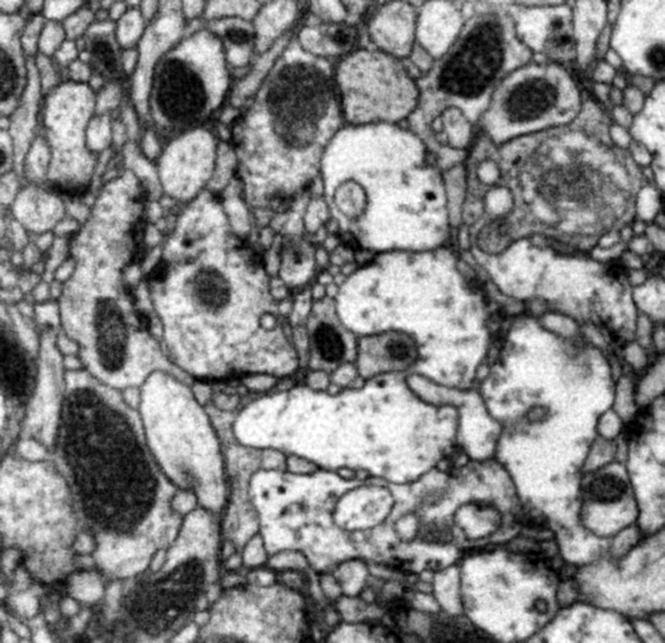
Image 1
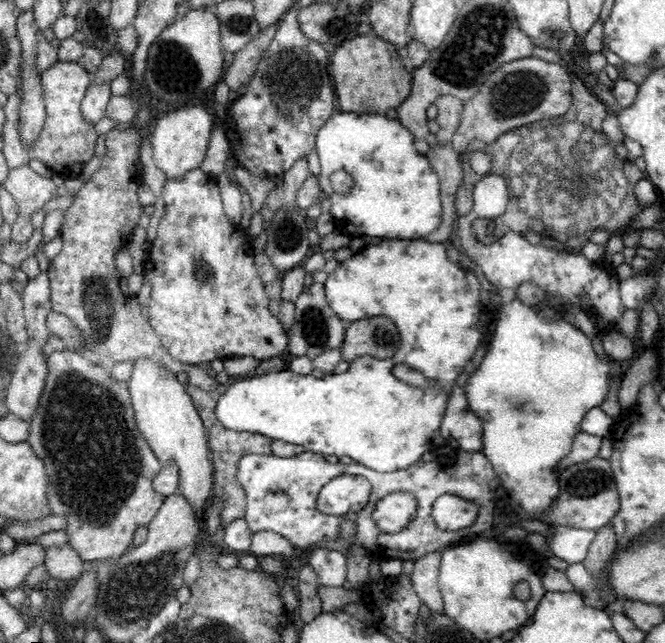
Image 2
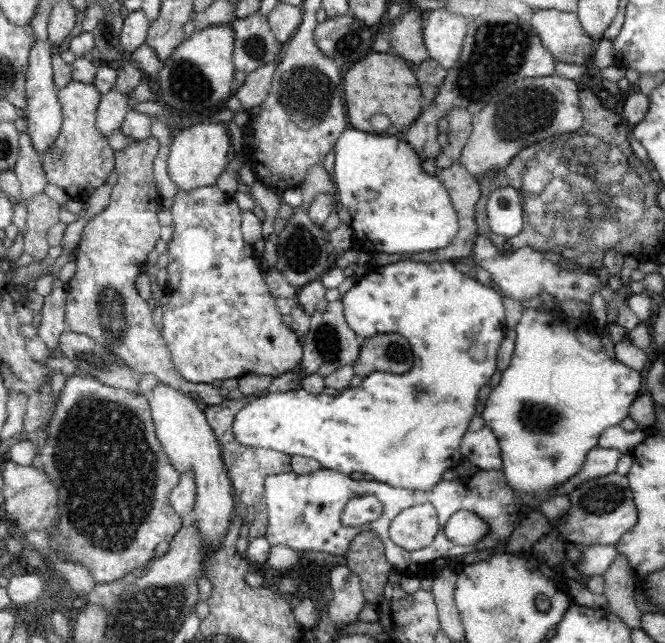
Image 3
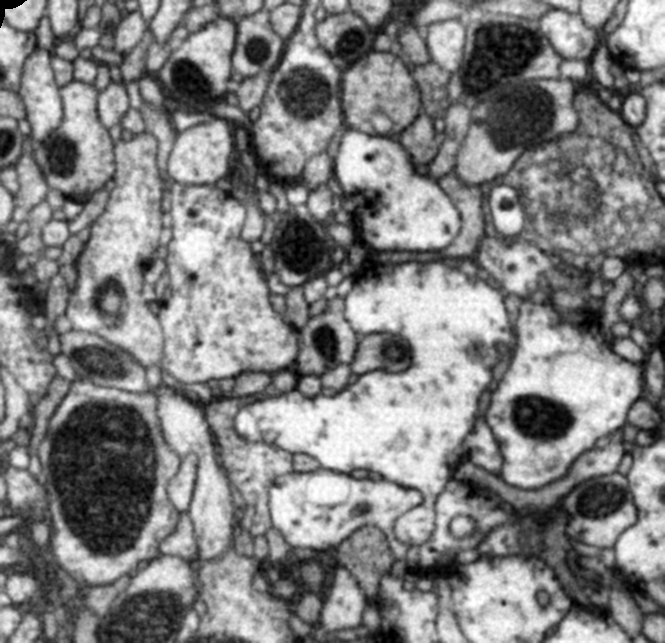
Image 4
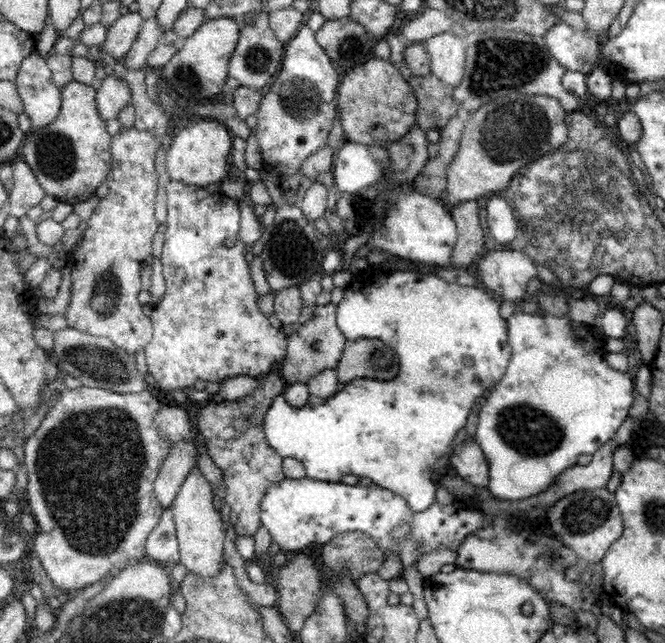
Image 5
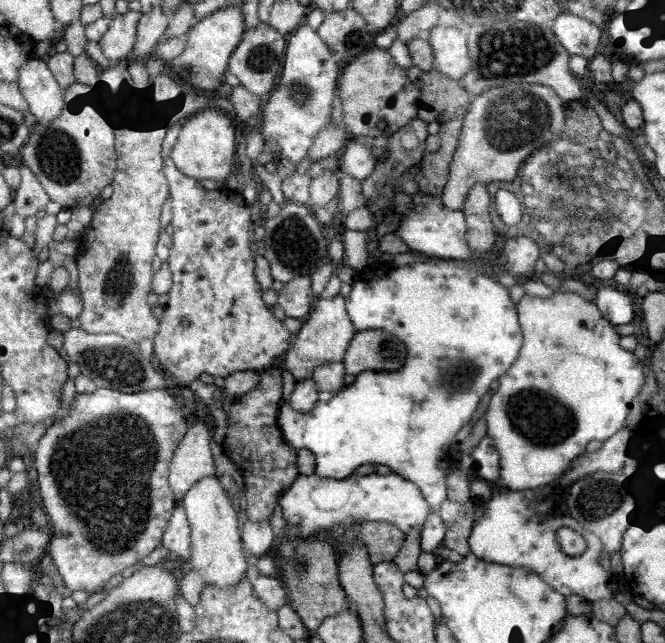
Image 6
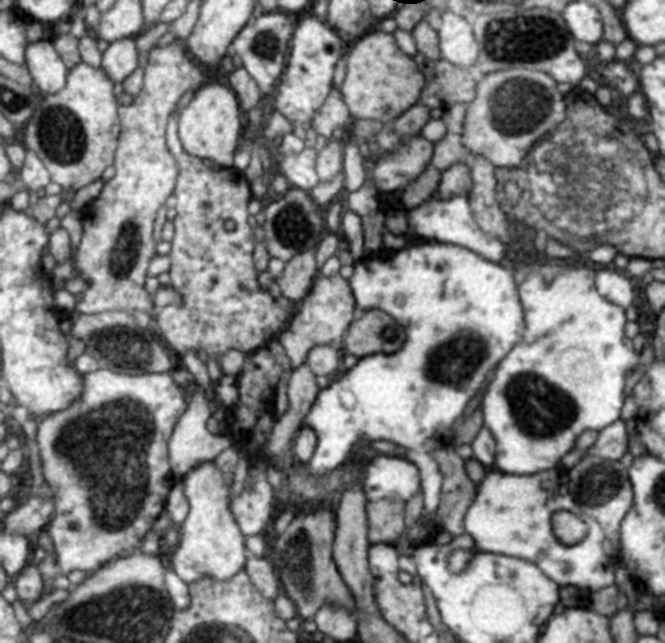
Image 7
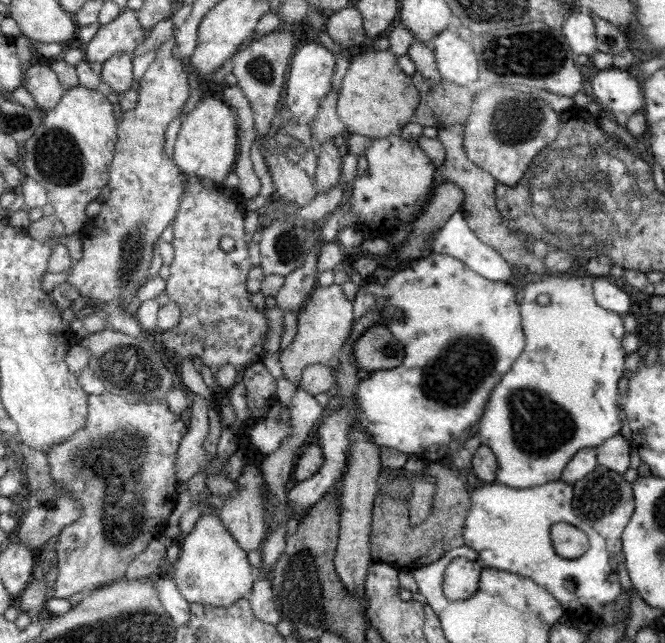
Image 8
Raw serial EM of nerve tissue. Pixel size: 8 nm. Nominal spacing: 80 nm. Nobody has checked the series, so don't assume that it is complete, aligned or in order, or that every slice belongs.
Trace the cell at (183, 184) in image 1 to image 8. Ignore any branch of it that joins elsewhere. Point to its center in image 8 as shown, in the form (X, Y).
(206, 143)

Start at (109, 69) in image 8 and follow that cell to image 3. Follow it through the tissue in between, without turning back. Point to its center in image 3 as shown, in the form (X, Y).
(112, 109)

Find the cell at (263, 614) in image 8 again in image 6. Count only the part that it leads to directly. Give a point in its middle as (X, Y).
(272, 592)

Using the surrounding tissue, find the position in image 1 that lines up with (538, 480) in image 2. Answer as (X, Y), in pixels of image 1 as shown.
(555, 488)

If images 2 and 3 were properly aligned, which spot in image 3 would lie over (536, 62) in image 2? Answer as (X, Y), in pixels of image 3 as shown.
(549, 77)

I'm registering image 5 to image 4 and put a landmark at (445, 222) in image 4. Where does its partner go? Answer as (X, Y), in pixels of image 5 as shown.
(439, 232)

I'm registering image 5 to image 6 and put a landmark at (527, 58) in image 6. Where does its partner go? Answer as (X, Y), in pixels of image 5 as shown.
(526, 71)

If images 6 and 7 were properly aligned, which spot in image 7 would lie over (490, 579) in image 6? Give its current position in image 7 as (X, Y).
(487, 564)

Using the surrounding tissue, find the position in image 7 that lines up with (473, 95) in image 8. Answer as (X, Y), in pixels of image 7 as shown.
(477, 80)

